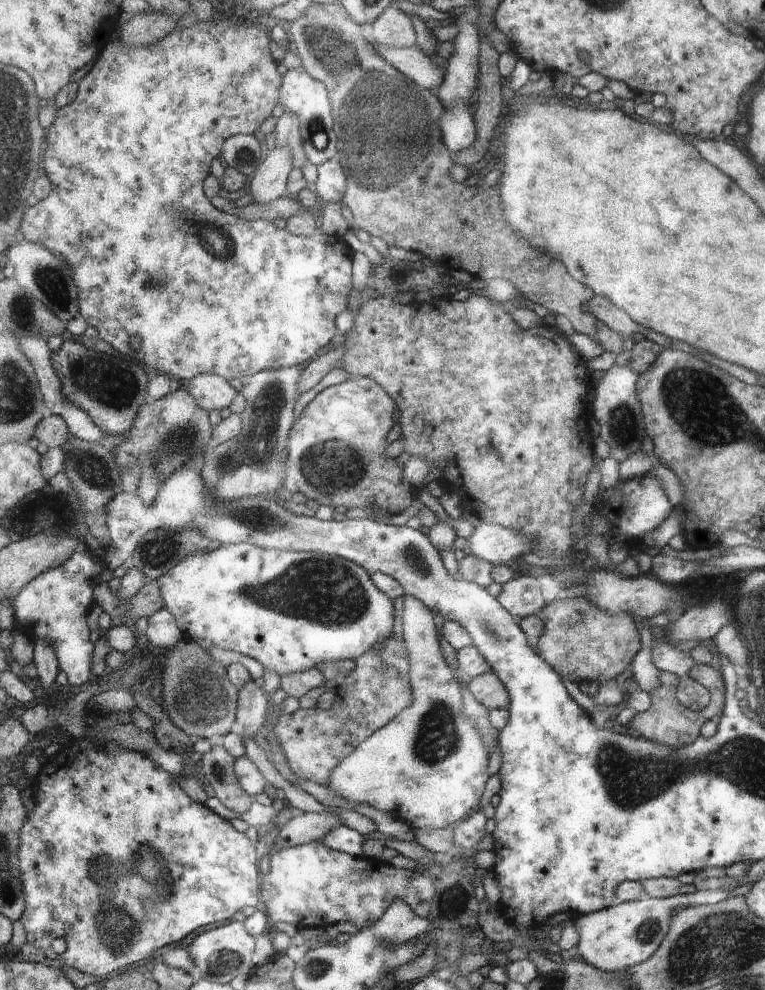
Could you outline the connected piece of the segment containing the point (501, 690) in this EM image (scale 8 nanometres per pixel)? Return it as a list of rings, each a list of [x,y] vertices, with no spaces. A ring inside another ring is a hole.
[[[491,670],[476,676],[468,684],[472,696],[489,710],[507,709],[510,703],[509,691],[501,678]]]

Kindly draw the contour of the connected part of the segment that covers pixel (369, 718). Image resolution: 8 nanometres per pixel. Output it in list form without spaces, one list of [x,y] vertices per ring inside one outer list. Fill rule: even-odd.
[[[392,637],[362,654],[354,664],[349,676],[339,680],[335,703],[329,710],[300,708],[294,713],[281,712],[278,716],[274,734],[288,766],[299,780],[328,786],[330,774],[341,760],[348,758],[366,738],[412,704],[410,659],[405,639],[396,642]]]

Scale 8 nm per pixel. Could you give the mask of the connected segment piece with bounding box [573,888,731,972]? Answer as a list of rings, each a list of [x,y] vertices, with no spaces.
[[[722,888],[707,891],[683,890],[668,898],[650,897],[634,902],[621,902],[618,905],[574,917],[574,926],[578,930],[578,950],[582,958],[600,970],[617,972],[630,969],[646,962],[662,945],[672,925],[673,911],[679,905],[711,905],[730,898],[729,891]]]

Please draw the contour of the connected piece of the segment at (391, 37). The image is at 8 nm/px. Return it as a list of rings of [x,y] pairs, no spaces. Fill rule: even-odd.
[[[396,6],[386,9],[372,23],[373,40],[390,48],[413,47],[417,44],[412,18]]]

